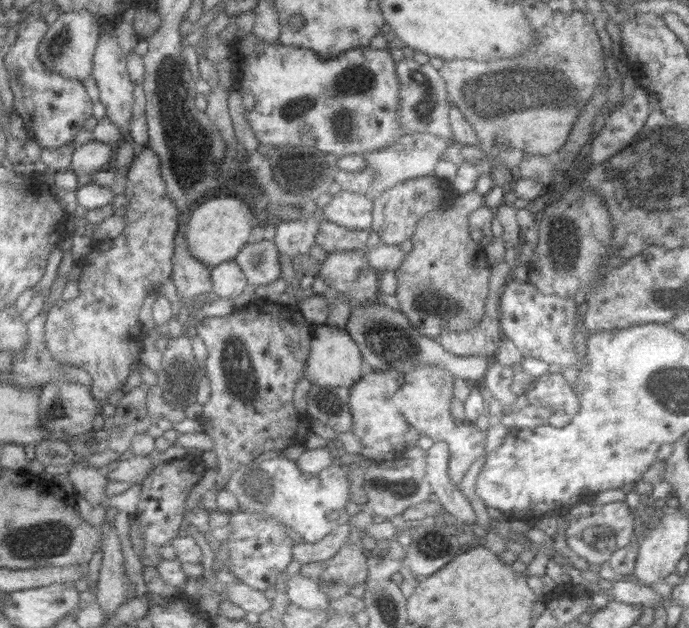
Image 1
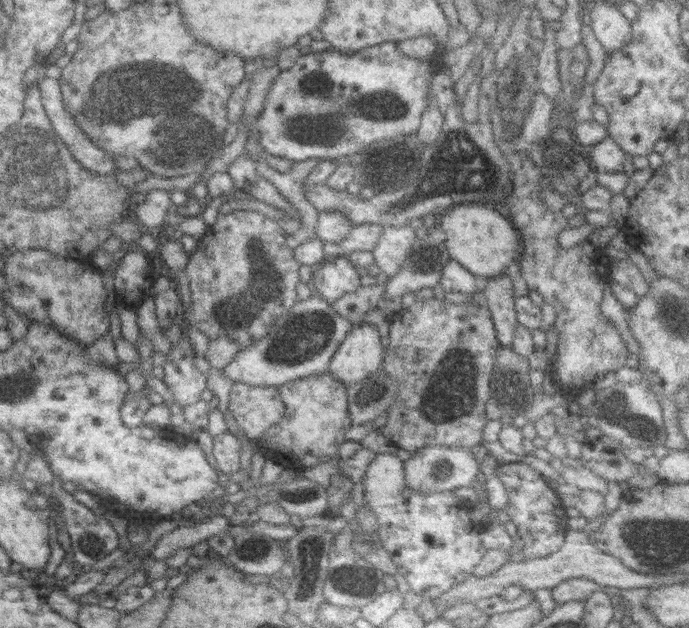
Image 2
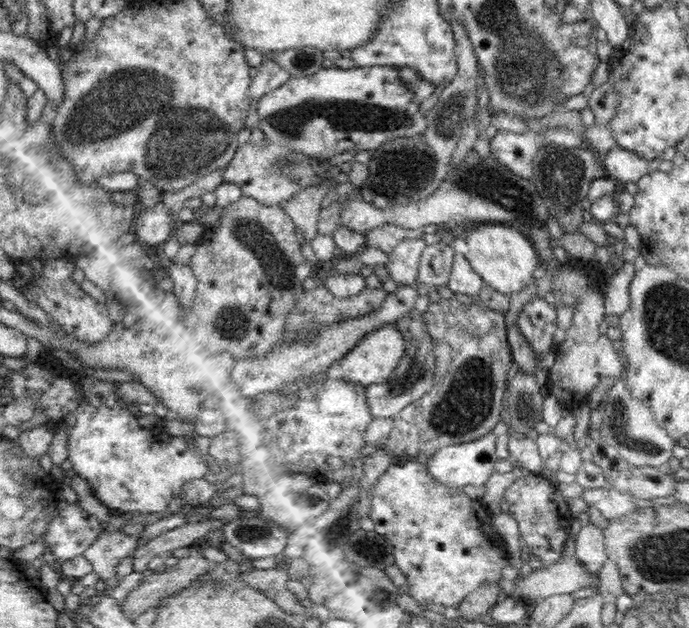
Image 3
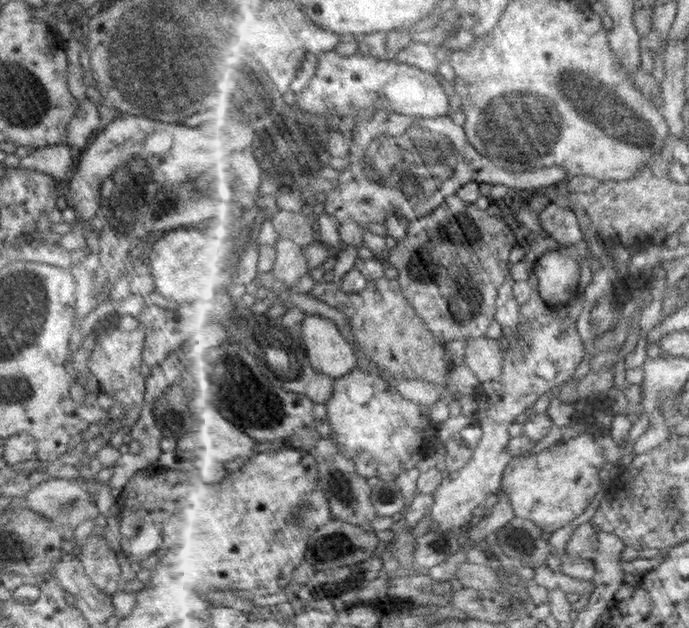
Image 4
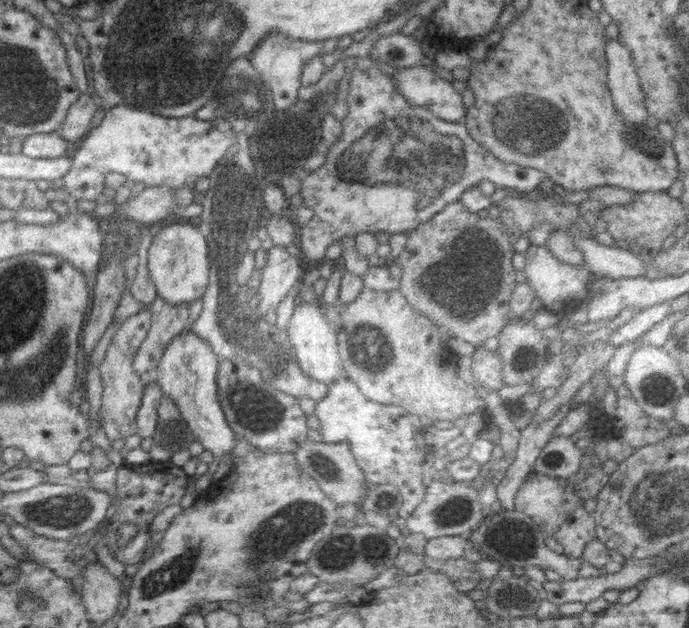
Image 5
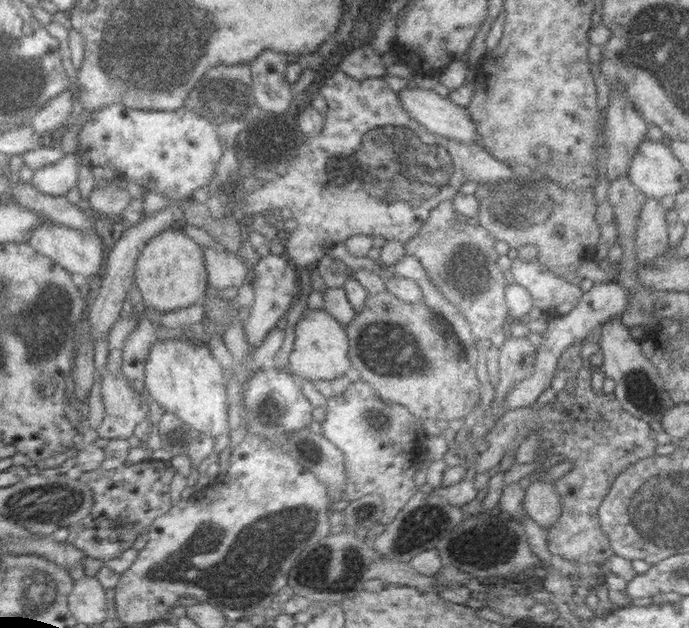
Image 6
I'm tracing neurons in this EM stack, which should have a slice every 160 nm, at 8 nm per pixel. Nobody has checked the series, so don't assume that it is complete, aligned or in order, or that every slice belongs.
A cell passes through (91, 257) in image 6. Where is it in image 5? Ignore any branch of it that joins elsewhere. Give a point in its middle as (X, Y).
(79, 239)

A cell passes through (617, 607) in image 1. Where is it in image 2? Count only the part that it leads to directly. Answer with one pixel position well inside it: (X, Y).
(101, 623)

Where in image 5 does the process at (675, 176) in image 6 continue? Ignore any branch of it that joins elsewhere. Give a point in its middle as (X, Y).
(543, 101)

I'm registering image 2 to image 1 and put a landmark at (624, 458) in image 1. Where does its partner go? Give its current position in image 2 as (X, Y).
(64, 458)

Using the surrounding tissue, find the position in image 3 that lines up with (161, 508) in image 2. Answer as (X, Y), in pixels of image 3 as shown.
(153, 495)

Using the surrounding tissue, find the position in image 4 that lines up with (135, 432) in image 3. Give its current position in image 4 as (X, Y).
(550, 436)

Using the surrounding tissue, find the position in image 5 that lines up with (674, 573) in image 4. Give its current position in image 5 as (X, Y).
(668, 580)

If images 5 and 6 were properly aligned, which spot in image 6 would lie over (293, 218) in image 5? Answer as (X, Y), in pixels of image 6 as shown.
(287, 222)

